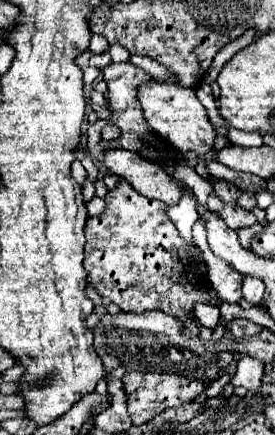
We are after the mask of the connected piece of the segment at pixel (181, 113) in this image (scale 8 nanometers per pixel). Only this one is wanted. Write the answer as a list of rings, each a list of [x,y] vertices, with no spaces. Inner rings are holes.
[[[152,79],[152,83],[146,83],[138,89],[138,101],[142,103],[144,117],[148,125],[158,131],[172,147],[180,151],[194,151],[196,155],[204,157],[214,147],[216,129],[206,117],[204,105],[198,101],[194,89],[186,89],[174,83],[162,83]]]

